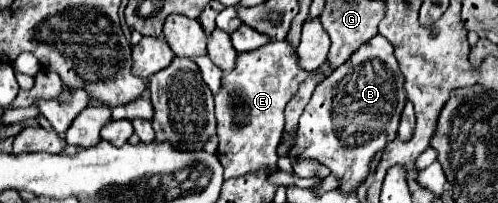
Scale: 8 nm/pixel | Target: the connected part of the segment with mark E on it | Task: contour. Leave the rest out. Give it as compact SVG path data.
M270 41L256 51L238 55L236 67L224 73L222 87L214 95L216 133L220 139L218 159L224 167L224 179L260 171L268 165L276 167L276 147L284 131L284 107L296 95L298 85L310 75L298 67L296 49L286 41Z

